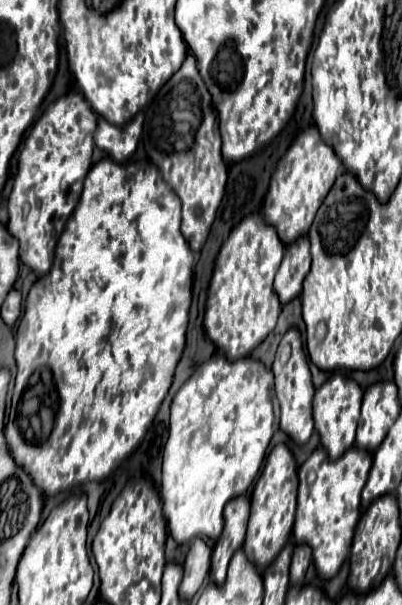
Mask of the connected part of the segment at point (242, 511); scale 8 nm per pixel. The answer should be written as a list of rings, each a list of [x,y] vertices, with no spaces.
[[[245,495],[229,501],[223,511],[225,517],[225,529],[213,549],[211,559],[211,577],[215,585],[223,585],[227,575],[227,565],[237,549],[241,549],[245,531],[247,531],[247,519],[249,519],[249,499]]]

